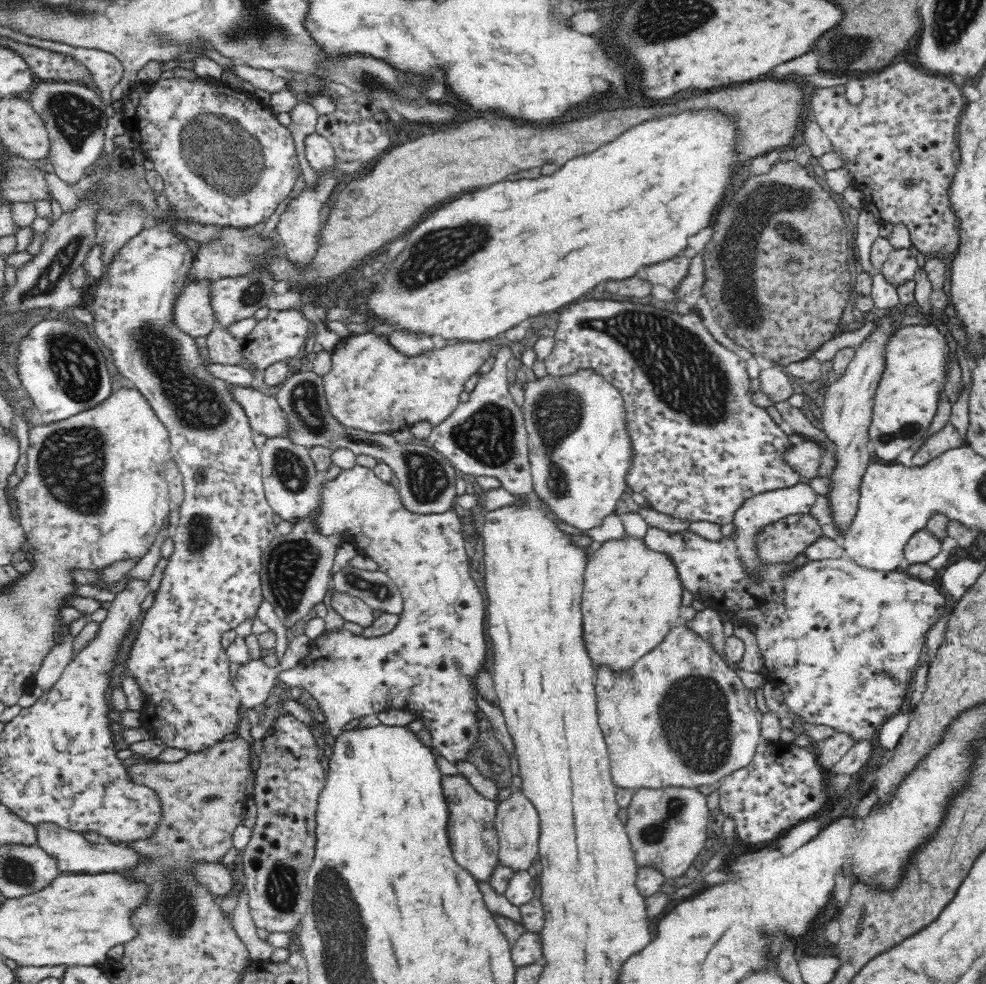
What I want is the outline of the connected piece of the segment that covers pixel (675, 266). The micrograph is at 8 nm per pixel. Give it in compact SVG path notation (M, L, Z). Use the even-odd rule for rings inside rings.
M684 256L684 258L678 258L678 260L662 262L662 264L654 266L654 268L648 268L646 270L646 281L651 285L660 284L668 292L673 292L678 296L682 282L688 276L690 262L691 259Z

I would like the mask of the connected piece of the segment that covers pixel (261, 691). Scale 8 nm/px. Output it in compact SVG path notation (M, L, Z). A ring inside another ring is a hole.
M259 659L248 660L238 666L230 681L239 704L245 708L254 708L264 702L276 684L274 676L278 670L279 667L268 667Z

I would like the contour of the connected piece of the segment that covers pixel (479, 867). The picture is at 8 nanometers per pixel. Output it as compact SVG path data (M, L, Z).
M462 774L445 776L445 792L450 804L448 830L454 858L478 884L490 884L501 863L495 829L498 803L482 797Z

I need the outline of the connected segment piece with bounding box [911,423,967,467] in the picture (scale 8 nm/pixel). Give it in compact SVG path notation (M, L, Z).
M949 423L938 434L928 438L928 442L914 454L911 460L915 466L926 466L944 452L966 446L967 442L964 436L958 432L956 426Z

